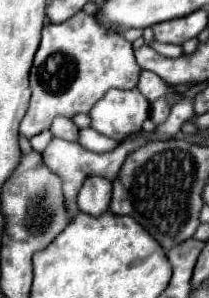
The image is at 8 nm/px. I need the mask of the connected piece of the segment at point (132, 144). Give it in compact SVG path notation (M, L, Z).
M141 135L141 137L137 137L137 139L125 139L125 141L121 141L121 143L119 143L113 151L109 151L109 153L93 153L93 151L81 147L79 143L69 143L69 141L65 141L65 139L57 139L57 137L55 137L55 139L47 145L47 149L43 151L43 159L45 159L45 165L47 165L51 171L57 171L57 175L61 175L61 179L63 179L63 191L65 191L65 203L67 203L69 211L73 211L73 215L75 215L75 213L77 213L77 203L75 203L77 191L79 191L81 183L85 181L85 177L89 177L89 175L101 175L101 177L109 177L109 181L113 181L113 179L117 177L119 169L121 169L121 163L125 161L125 157L127 157L129 153L137 151L139 147L147 145L147 143L149 143L149 139L145 139L145 137Z

